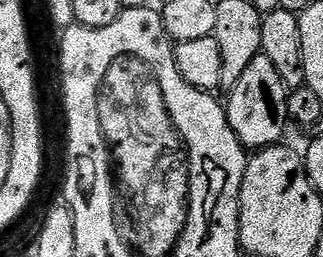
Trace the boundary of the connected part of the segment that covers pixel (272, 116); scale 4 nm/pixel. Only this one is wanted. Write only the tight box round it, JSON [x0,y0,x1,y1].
[226,55,290,151]

